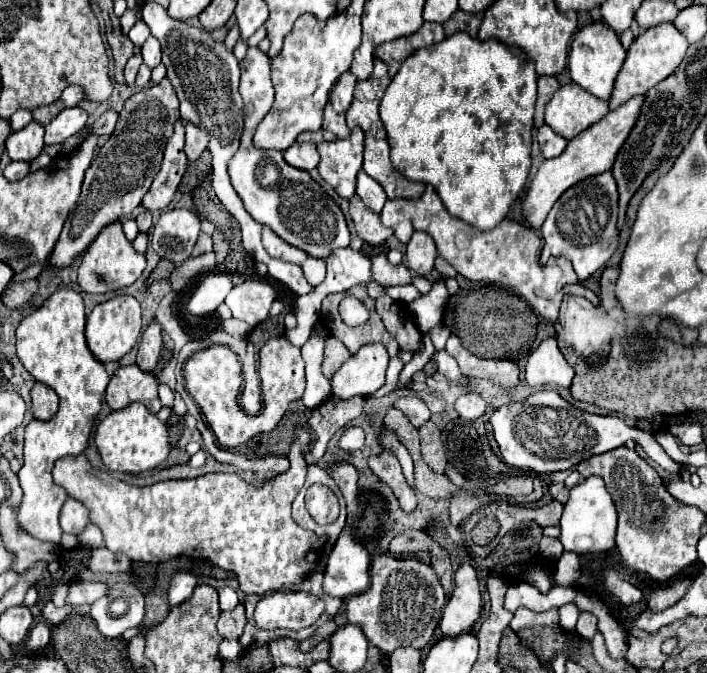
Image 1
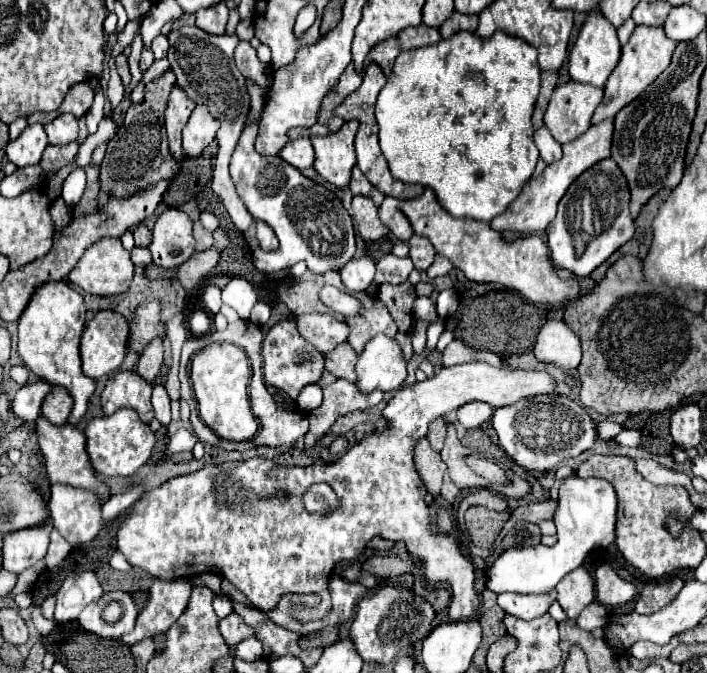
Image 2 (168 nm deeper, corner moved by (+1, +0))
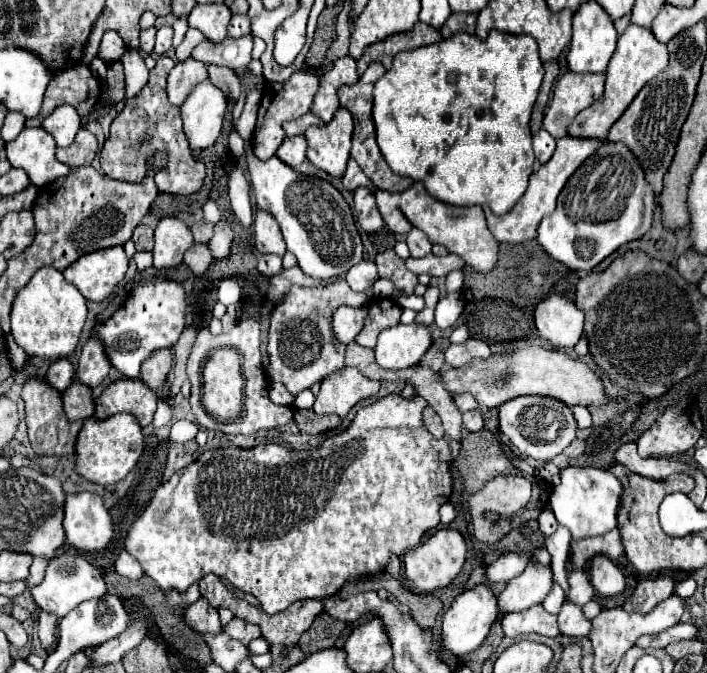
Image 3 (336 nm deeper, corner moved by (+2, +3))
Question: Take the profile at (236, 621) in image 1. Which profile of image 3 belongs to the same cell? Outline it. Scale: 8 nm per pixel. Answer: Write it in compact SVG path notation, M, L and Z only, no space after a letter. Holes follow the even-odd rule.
M233 618L227 626L223 626L223 632L225 632L227 636L231 636L231 638L243 642L243 644L249 644L253 638L261 636L259 626L255 626L255 624L245 624L241 618Z

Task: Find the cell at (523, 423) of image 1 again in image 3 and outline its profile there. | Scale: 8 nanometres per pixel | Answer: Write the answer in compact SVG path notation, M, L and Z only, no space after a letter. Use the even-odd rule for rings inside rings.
M519 396L499 406L499 428L519 454L549 462L577 438L577 422L569 406L549 396Z

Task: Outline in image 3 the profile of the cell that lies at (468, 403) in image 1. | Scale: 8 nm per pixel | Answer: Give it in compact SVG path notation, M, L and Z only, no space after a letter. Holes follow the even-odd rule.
M469 410L469 412L463 412L463 424L469 432L477 432L483 428L483 418L481 418L481 412L479 410Z

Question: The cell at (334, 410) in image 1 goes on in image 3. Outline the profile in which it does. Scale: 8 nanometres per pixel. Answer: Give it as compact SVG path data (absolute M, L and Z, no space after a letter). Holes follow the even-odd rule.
M343 368L329 374L321 382L321 390L315 400L315 414L345 416L357 402L377 396L381 388L379 380L363 378L357 368Z

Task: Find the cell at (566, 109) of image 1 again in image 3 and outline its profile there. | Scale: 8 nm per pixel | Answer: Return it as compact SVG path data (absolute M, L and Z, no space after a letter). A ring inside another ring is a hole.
M563 74L555 84L553 98L543 118L543 128L553 138L567 136L567 128L575 116L603 96L603 86L605 74Z

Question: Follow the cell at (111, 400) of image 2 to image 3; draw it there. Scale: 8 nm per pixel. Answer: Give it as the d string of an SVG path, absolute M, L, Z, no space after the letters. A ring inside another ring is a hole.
M121 378L109 384L95 400L95 416L103 420L117 412L129 412L141 426L147 426L153 422L155 400L155 392L139 378Z

